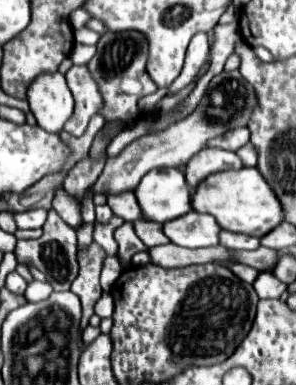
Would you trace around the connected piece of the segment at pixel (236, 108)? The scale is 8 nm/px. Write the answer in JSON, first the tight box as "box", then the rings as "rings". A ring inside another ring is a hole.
{"box":[90,71,256,195],"rings":[[[222,71],[220,75],[216,75],[210,81],[206,95],[202,97],[198,107],[188,117],[172,123],[172,127],[168,127],[168,129],[154,131],[154,133],[134,139],[116,157],[108,159],[102,175],[90,189],[92,195],[96,195],[96,193],[118,195],[124,191],[134,191],[138,181],[150,169],[168,169],[168,167],[184,165],[192,155],[196,155],[200,149],[204,149],[210,139],[220,137],[230,129],[246,127],[254,107],[256,107],[254,87],[250,87],[250,83],[246,83],[246,79],[240,75],[240,71],[230,71],[230,73]],[[220,119],[224,119],[224,121],[220,121]]]}

